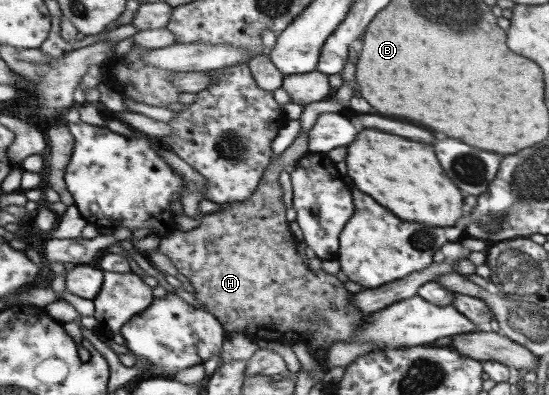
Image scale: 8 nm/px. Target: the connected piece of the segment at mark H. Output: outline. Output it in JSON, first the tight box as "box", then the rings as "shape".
{"box":[157,132,366,361],"shape":[[[300,132],[284,152],[275,160],[271,159],[252,196],[237,203],[218,204],[219,207],[214,212],[201,217],[198,226],[188,231],[176,230],[160,238],[157,248],[158,253],[164,254],[172,261],[178,273],[188,278],[188,282],[194,287],[194,298],[204,305],[206,312],[214,316],[226,336],[243,334],[254,342],[300,342],[313,359],[322,361],[332,342],[351,340],[357,328],[366,320],[366,314],[360,314],[360,311],[350,304],[351,294],[346,292],[343,282],[338,278],[321,268],[317,271],[310,270],[306,255],[296,251],[298,242],[288,230],[278,175],[286,164],[294,165],[308,151],[307,133]]]}

